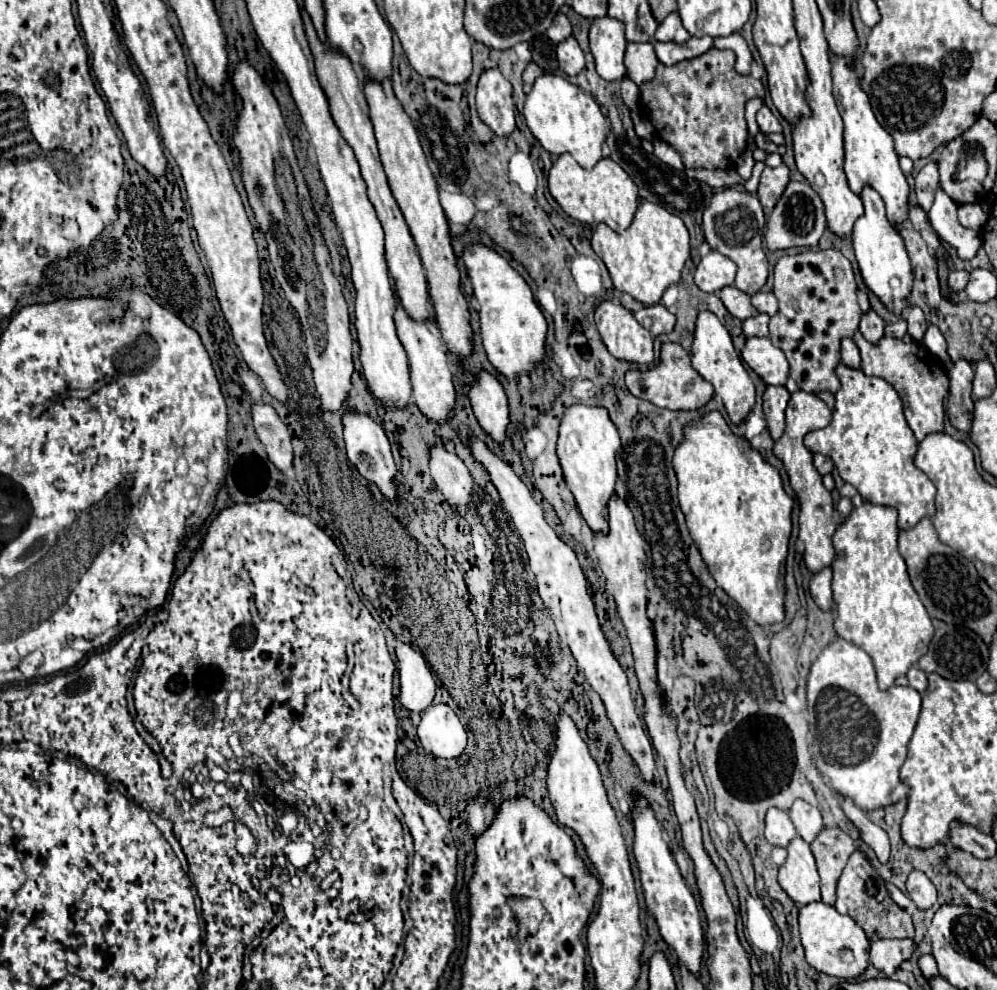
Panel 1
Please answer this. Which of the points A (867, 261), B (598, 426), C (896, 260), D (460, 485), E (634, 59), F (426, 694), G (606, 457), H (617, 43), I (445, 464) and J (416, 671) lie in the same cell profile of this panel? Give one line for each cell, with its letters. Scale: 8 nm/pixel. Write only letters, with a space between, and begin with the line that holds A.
A C
B G
D I
E
F J
H

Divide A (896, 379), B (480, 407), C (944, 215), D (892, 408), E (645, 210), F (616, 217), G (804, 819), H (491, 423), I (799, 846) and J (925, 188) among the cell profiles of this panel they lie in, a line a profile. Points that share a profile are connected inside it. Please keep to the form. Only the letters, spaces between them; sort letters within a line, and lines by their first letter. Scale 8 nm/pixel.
A
B H
C
D
E
F
G
I
J

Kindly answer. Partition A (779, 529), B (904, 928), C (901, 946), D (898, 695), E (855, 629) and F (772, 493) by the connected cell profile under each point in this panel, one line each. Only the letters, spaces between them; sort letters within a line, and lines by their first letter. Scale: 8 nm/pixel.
A F
B
C
D
E

